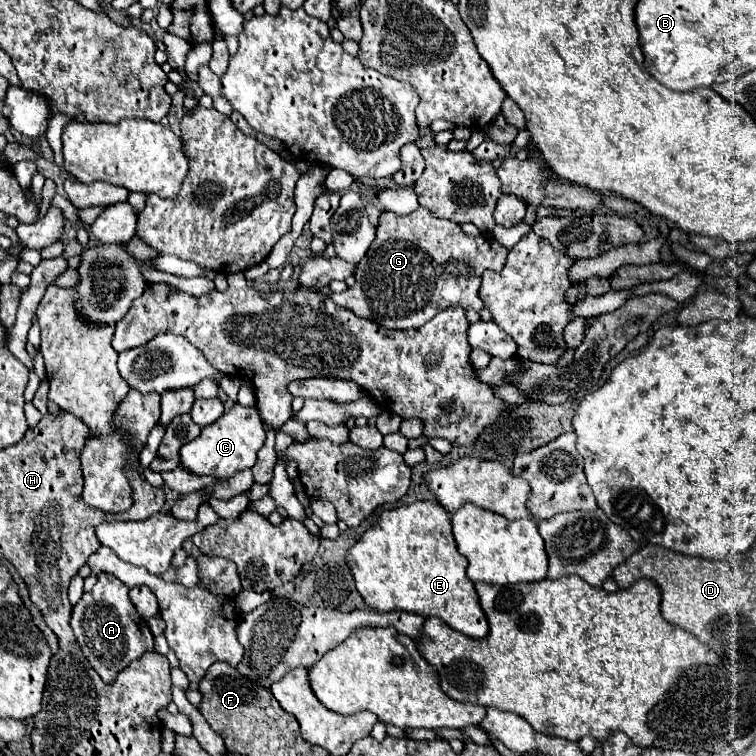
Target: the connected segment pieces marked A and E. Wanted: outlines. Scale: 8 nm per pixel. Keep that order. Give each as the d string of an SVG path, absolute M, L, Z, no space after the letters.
M99 574L91 594L93 596L81 596L73 606L69 624L75 630L75 638L91 668L105 684L113 684L117 674L125 670L133 658L139 658L145 650L153 648L153 634L149 634L145 620L135 610L129 598L129 588L123 582L117 582L111 574Z
M423 500L393 510L383 510L377 522L347 550L345 560L349 570L353 572L357 590L369 608L377 612L403 610L421 616L437 616L453 630L473 638L485 638L489 634L489 624L479 606L475 586L465 574L465 566L467 566L465 556L459 554L457 544L453 542L449 514L441 504Z

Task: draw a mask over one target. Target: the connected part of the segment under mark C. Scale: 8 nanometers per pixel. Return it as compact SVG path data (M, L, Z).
M235 404L231 412L223 414L217 422L205 426L193 442L187 442L181 448L179 466L197 476L213 476L225 480L241 470L253 468L257 462L257 450L263 446L263 442L265 430L257 408L245 408L241 404Z

